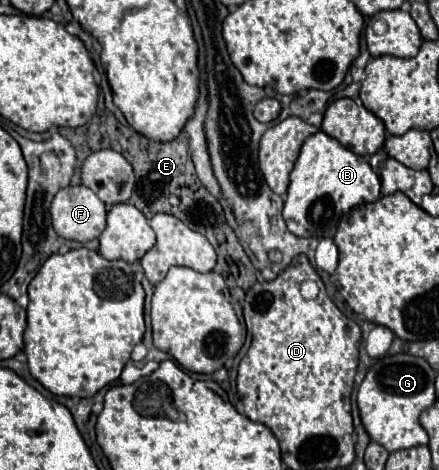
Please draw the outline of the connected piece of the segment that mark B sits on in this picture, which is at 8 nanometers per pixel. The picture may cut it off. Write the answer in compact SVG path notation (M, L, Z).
M322 130L312 134L296 160L290 174L290 186L284 200L282 216L286 226L296 236L314 238L334 238L342 214L364 202L376 202L380 198L380 178L372 172L370 164L344 148L334 138L326 136Z

